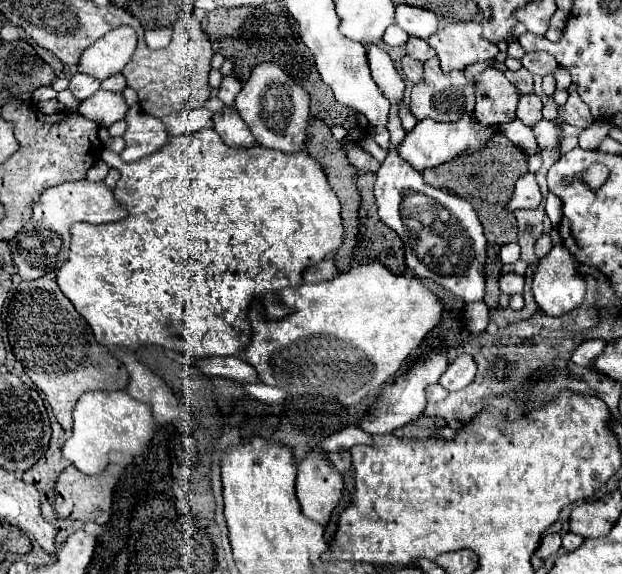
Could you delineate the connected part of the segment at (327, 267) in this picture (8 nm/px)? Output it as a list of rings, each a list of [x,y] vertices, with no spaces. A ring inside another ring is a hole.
[[[323,259],[321,263],[305,269],[303,283],[321,283],[325,279],[333,279],[335,273],[337,273],[337,267],[335,267],[333,259]]]

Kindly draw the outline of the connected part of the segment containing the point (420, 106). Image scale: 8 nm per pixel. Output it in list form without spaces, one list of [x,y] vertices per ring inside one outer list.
[[[427,59],[425,61],[425,73],[423,73],[423,81],[413,85],[411,89],[411,105],[409,105],[411,113],[415,119],[461,119],[463,113],[471,113],[473,111],[473,83],[467,81],[463,71],[451,71],[451,73],[443,73],[439,67],[439,59]]]

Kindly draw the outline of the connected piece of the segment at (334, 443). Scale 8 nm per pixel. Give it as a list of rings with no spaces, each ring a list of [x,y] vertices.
[[[345,427],[343,431],[339,433],[333,433],[331,437],[323,437],[321,439],[321,447],[325,451],[347,451],[355,445],[373,445],[373,439],[371,439],[371,433],[363,431],[361,427]]]

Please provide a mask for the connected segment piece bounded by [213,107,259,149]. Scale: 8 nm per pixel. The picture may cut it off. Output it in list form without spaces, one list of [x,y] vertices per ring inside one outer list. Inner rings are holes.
[[[225,107],[223,111],[213,115],[213,123],[215,123],[215,131],[219,133],[219,137],[223,139],[225,145],[229,147],[255,147],[259,145],[255,141],[255,137],[251,135],[249,127],[245,125],[245,121],[239,117],[239,113],[231,107]]]

